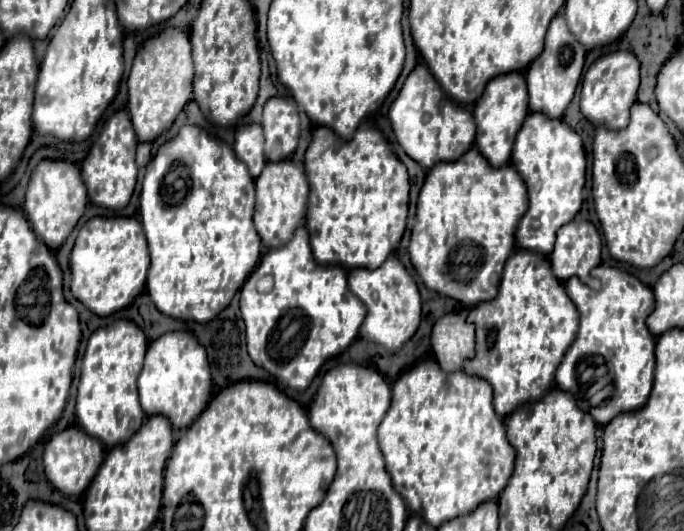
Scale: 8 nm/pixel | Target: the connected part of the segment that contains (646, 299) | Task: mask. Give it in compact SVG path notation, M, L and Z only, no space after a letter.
M600 264L590 276L600 282L600 288L594 290L580 278L564 282L566 294L580 312L580 330L556 370L556 386L570 392L578 406L590 412L598 424L608 424L620 412L642 408L650 396L656 342L646 326L646 318L654 308L654 296L650 286L614 266Z

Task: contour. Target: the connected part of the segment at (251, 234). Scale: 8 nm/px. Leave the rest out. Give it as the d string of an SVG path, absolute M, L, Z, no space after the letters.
M184 124L172 140L158 148L144 174L140 216L150 250L146 290L162 314L180 320L208 322L230 304L236 290L252 274L262 252L262 240L254 230L252 214L254 178L224 140L210 136L196 124Z

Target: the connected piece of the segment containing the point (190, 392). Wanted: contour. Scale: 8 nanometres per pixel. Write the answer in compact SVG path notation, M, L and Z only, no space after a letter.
M166 332L150 342L146 362L138 378L140 404L146 414L164 414L174 428L186 428L206 408L212 392L210 364L204 346L198 344L192 332Z

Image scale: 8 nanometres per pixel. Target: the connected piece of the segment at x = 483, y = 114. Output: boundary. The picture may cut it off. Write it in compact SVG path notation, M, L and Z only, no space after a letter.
M508 72L492 78L482 96L474 104L474 118L476 118L476 148L492 166L502 166L510 160L510 150L514 146L514 138L528 114L526 106L526 80L520 72Z

